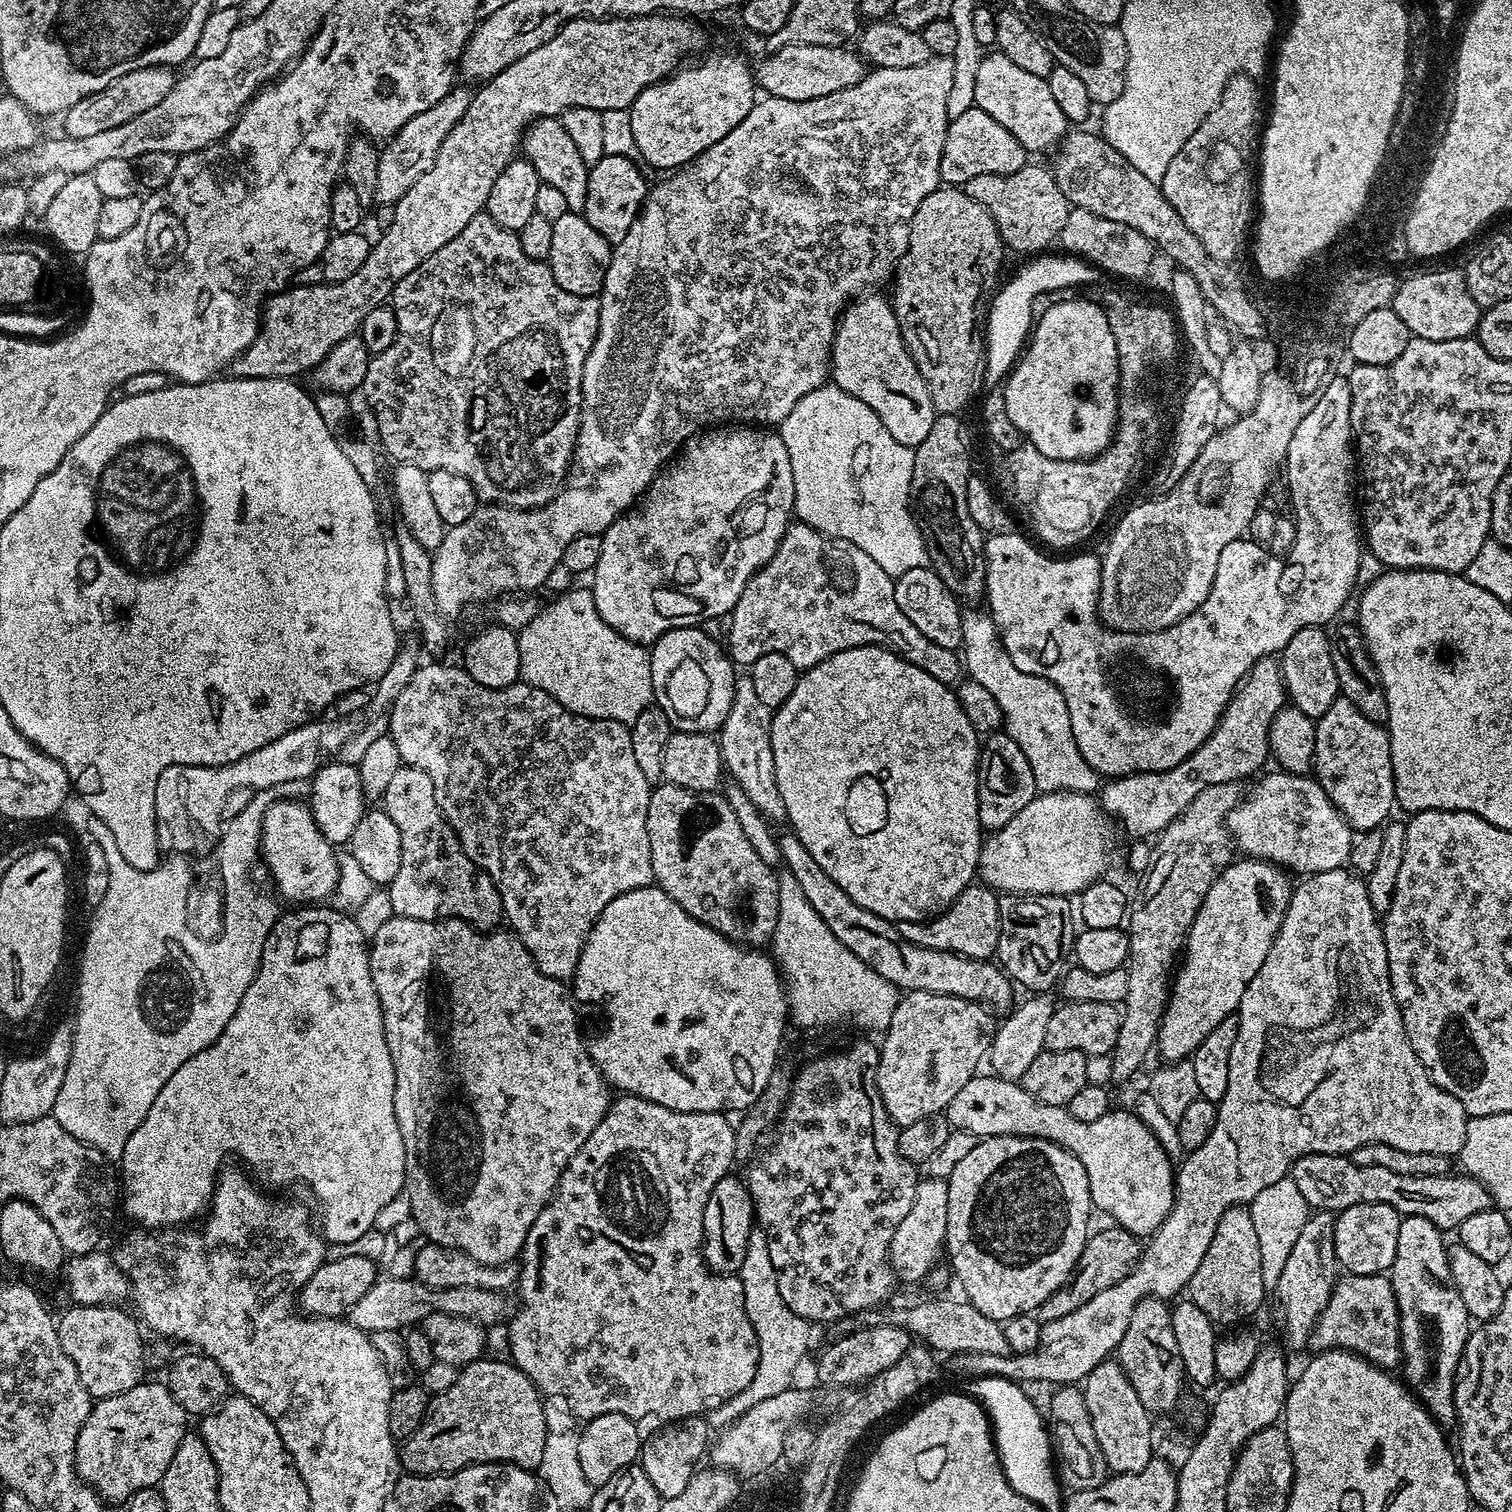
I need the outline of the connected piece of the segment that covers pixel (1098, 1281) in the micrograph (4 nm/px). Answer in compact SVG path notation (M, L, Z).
M1118 1226L1111 1227L1089 1235L1087 1243L1084 1244L1083 1253L1080 1255L1079 1270L1075 1276L1036 1309L1034 1315L1041 1325L1065 1317L1066 1314L1070 1314L1070 1308L1076 1310L1076 1304L1082 1300L1082 1294L1096 1294L1102 1289L1108 1289L1110 1285L1116 1285L1133 1270L1142 1254L1139 1239Z

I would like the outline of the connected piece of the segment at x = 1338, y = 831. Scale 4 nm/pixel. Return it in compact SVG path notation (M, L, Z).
M1275 771L1269 776L1261 775L1255 781L1257 784L1253 786L1252 793L1249 796L1247 793L1226 813L1226 827L1233 845L1239 851L1241 848L1245 857L1267 860L1268 863L1292 874L1311 874L1345 867L1348 864L1348 856L1352 853L1354 829L1330 802L1326 790L1322 790L1320 781L1308 774Z

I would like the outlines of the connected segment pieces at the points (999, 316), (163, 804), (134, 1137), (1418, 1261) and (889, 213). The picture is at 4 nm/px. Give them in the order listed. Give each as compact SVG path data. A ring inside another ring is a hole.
M1047 252L1027 259L1030 261L1022 265L1001 290L999 287L991 299L985 317L984 382L987 387L994 388L1001 385L1023 353L1034 324L1032 308L1036 297L1101 279L1100 269L1083 257L1075 254L1058 256L1054 253Z
M333 717L330 720L324 720L328 718L313 718L308 723L300 724L294 730L282 734L274 742L246 754L246 758L238 758L238 762L230 762L226 766L218 766L217 768L203 768L193 764L171 764L166 766L166 770L162 770L160 781L156 787L156 819L163 835L168 838L171 837L173 833L172 824L180 824L180 820L184 820L184 808L188 808L188 812L191 812L191 816L195 817L200 825L208 826L208 824L219 822L220 811L223 810L228 795L231 792L238 791L239 788L268 790L264 788L270 787L271 784L284 784L287 780L296 780L300 775L304 775L305 778L311 777L325 759L324 754L326 752L337 753L344 745L344 742L349 740L353 734L354 725L351 724L353 721L349 717Z
M300 906L295 910L288 910L292 912L286 913L285 916L283 913L277 919L276 925L272 927L264 943L260 965L254 974L254 982L250 982L246 994L242 994L242 1002L238 1006L238 1010L234 1010L234 1016L230 1018L230 1022L226 1022L226 1030L222 1030L220 1037L206 1050L194 1054L194 1058L182 1062L182 1066L178 1066L178 1070L174 1070L174 1075L170 1078L170 1082L166 1082L166 1086L162 1086L162 1090L158 1090L158 1098L154 1098L154 1106L150 1106L149 1112L146 1113L146 1118L142 1118L138 1130L134 1130L134 1134L130 1134L130 1138L126 1142L126 1150L122 1150L122 1158L118 1161L118 1176L122 1181L122 1212L124 1208L125 1214L130 1219L137 1220L140 1223L137 1225L143 1226L148 1230L159 1230L169 1226L184 1226L192 1222L192 1219L203 1208L205 1211L206 1205L209 1203L216 1177L222 1168L220 1163L227 1156L234 1155L235 1152L248 1163L260 1166L270 1177L280 1182L292 1179L301 1180L316 1195L316 1204L320 1207L320 1216L318 1212L318 1228L329 1245L358 1242L358 1238L362 1234L374 1228L374 1217L378 1215L378 1210L382 1210L382 1206L386 1206L386 1202L390 1202L390 1198L394 1198L399 1192L405 1191L406 1181L404 1179L404 1171L406 1170L406 1150L402 1146L402 1130L398 1130L398 1118L394 1118L394 1086L396 1085L396 1075L394 1074L392 1051L390 1050L390 1046L386 1046L386 1034L384 1033L384 1023L382 1022L382 1006L380 1005L380 999L378 998L376 987L370 974L370 962L368 961L369 945L366 943L366 932L364 936L363 930L352 921L353 917L349 913L339 911L332 906L329 906L329 908L324 907L328 906Z
M1406 1216L1398 1226L1398 1250L1394 1250L1394 1262L1390 1269L1390 1279L1396 1311L1400 1314L1400 1359L1404 1366L1402 1380L1410 1389L1413 1396L1423 1404L1428 1415L1441 1426L1455 1425L1456 1390L1458 1387L1458 1373L1464 1359L1464 1346L1470 1335L1470 1317L1466 1310L1466 1302L1458 1294L1452 1281L1452 1271L1448 1261L1448 1247L1443 1240L1441 1229L1434 1226L1426 1218Z
M933 56L932 59L922 62L922 66L898 66L897 68L878 68L873 67L871 70L865 71L863 78L858 82L854 82L852 86L846 86L844 90L834 90L832 94L826 94L822 97L810 98L809 100L791 100L790 98L778 98L777 96L765 95L763 98L757 99L752 105L750 114L746 114L746 118L742 118L742 122L738 122L738 126L734 126L734 130L730 130L730 134L726 134L726 138L722 138L718 142L714 142L714 146L710 146L702 154L698 154L689 161L675 170L669 171L665 180L660 180L657 184L653 183L648 189L647 196L644 197L644 207L640 209L639 216L636 217L634 226L630 226L630 230L626 234L626 238L622 238L620 244L612 248L612 260L608 264L606 270L606 278L604 279L604 287L598 293L600 301L600 321L598 322L598 334L594 338L594 346L590 350L590 354L586 354L586 362L582 366L582 382L580 383L580 428L576 431L576 446L574 449L574 463L571 465L570 472L572 476L572 485L564 488L549 504L544 504L541 508L507 508L504 504L488 504L485 506L477 506L470 518L461 525L449 527L444 533L441 545L436 548L432 557L433 562L433 591L437 600L439 611L446 616L460 612L463 608L468 608L471 604L480 604L483 600L487 602L495 601L497 598L507 597L509 594L532 594L544 588L544 583L550 575L550 570L554 566L558 566L561 562L562 554L566 550L566 546L570 546L570 542L574 542L574 538L578 538L582 534L594 534L600 536L608 529L612 523L628 511L637 503L638 498L643 497L648 491L648 487L652 485L652 481L660 475L662 469L679 453L684 447L684 443L695 436L698 432L703 432L713 426L728 426L733 422L739 422L744 426L779 426L786 418L786 414L790 414L790 410L794 410L794 406L798 406L798 402L802 398L806 398L806 394L810 394L810 390L818 390L824 387L830 376L830 365L832 363L832 340L836 337L836 326L841 316L844 315L845 308L854 300L859 300L861 296L867 296L876 288L884 279L893 275L896 263L902 258L902 254L906 254L906 246L910 242L910 222L914 218L914 214L918 210L918 206L922 206L926 194L930 194L934 189L941 187L940 166L942 164L942 146L946 146L946 134L948 133L949 118L946 114L946 98L950 98L950 82L954 82L954 62L950 56Z

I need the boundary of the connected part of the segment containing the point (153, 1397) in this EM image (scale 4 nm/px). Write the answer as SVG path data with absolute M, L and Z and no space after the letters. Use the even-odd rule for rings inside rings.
M142 1382L126 1394L111 1396L105 1400L95 1401L92 1412L86 1418L76 1443L76 1473L80 1479L96 1491L101 1501L121 1500L127 1502L138 1490L157 1487L166 1474L166 1466L170 1466L170 1458L174 1458L174 1450L178 1450L178 1442L189 1431L190 1416L171 1397L170 1390L163 1383L148 1384Z

